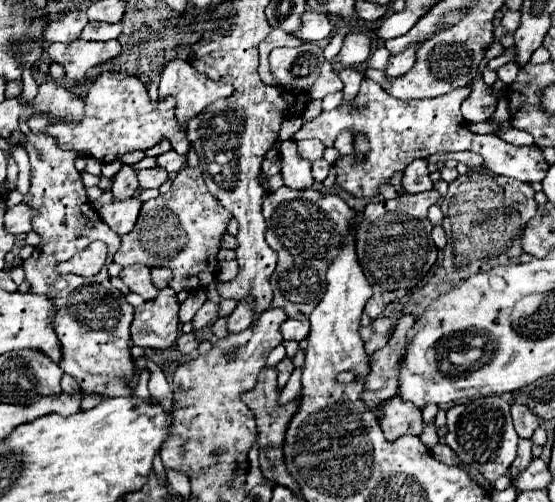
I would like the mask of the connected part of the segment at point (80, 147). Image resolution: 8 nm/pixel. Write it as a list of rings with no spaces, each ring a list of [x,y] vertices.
[[[100,70],[90,84],[82,90],[84,98],[84,116],[78,124],[50,120],[48,114],[34,114],[28,118],[28,128],[32,132],[42,132],[52,136],[62,150],[74,150],[76,154],[86,154],[98,162],[114,162],[126,152],[148,150],[162,140],[170,140],[172,150],[186,154],[190,142],[186,138],[186,126],[180,126],[176,120],[176,100],[150,100],[146,86],[132,74]]]

